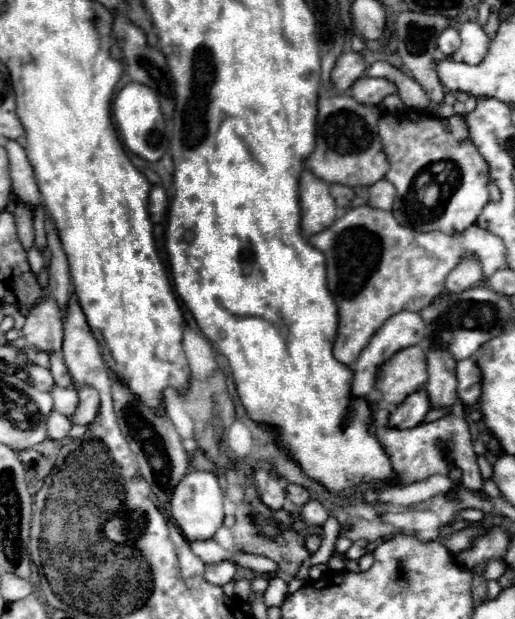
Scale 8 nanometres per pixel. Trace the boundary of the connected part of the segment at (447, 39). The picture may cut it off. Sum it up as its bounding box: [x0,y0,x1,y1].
[438,26,460,56]

